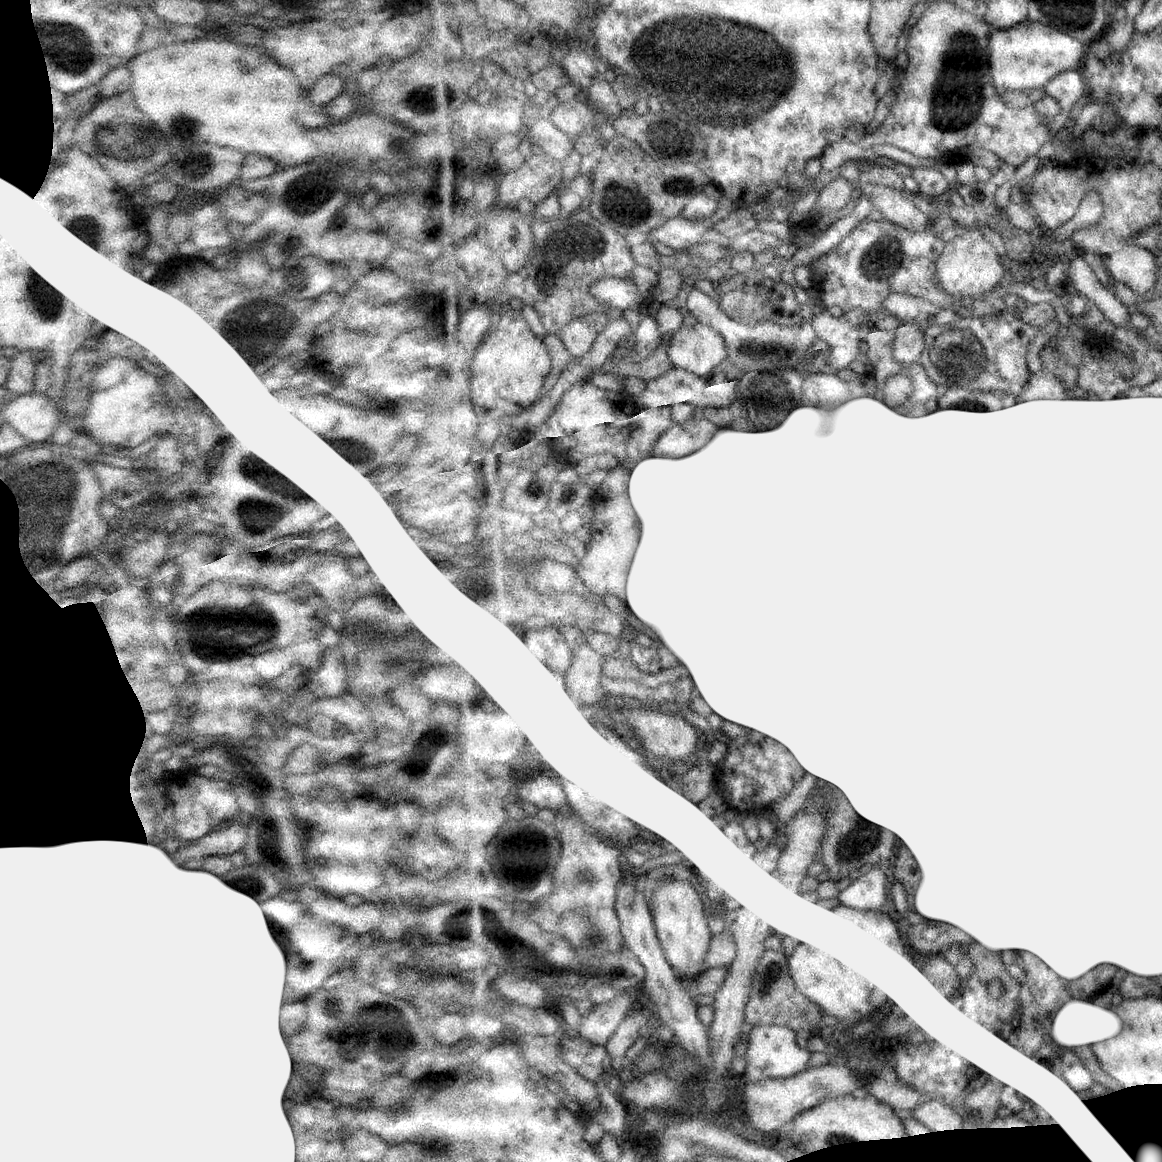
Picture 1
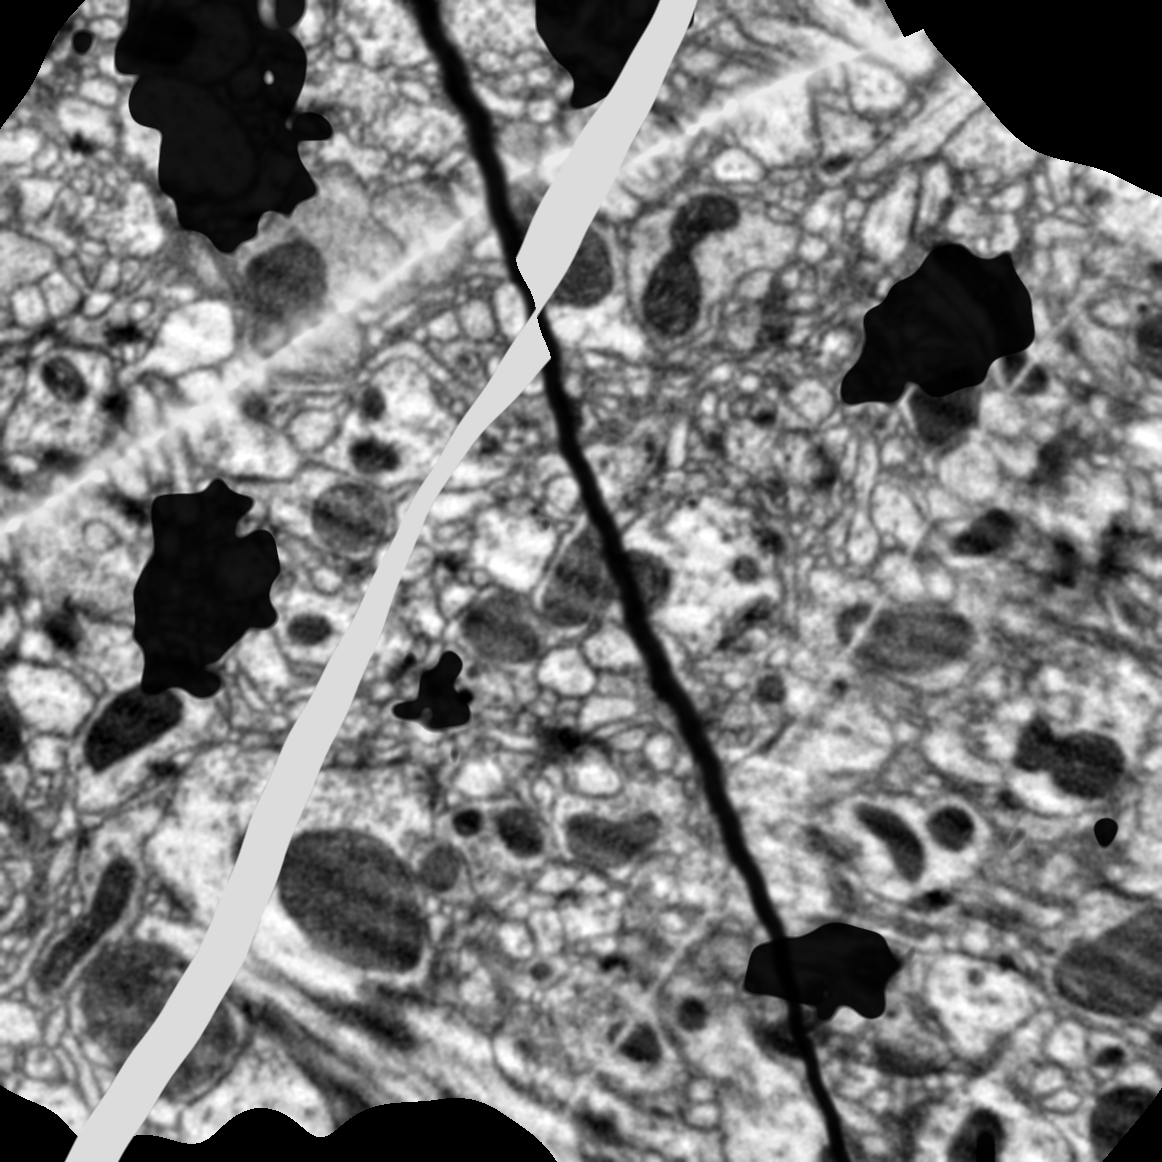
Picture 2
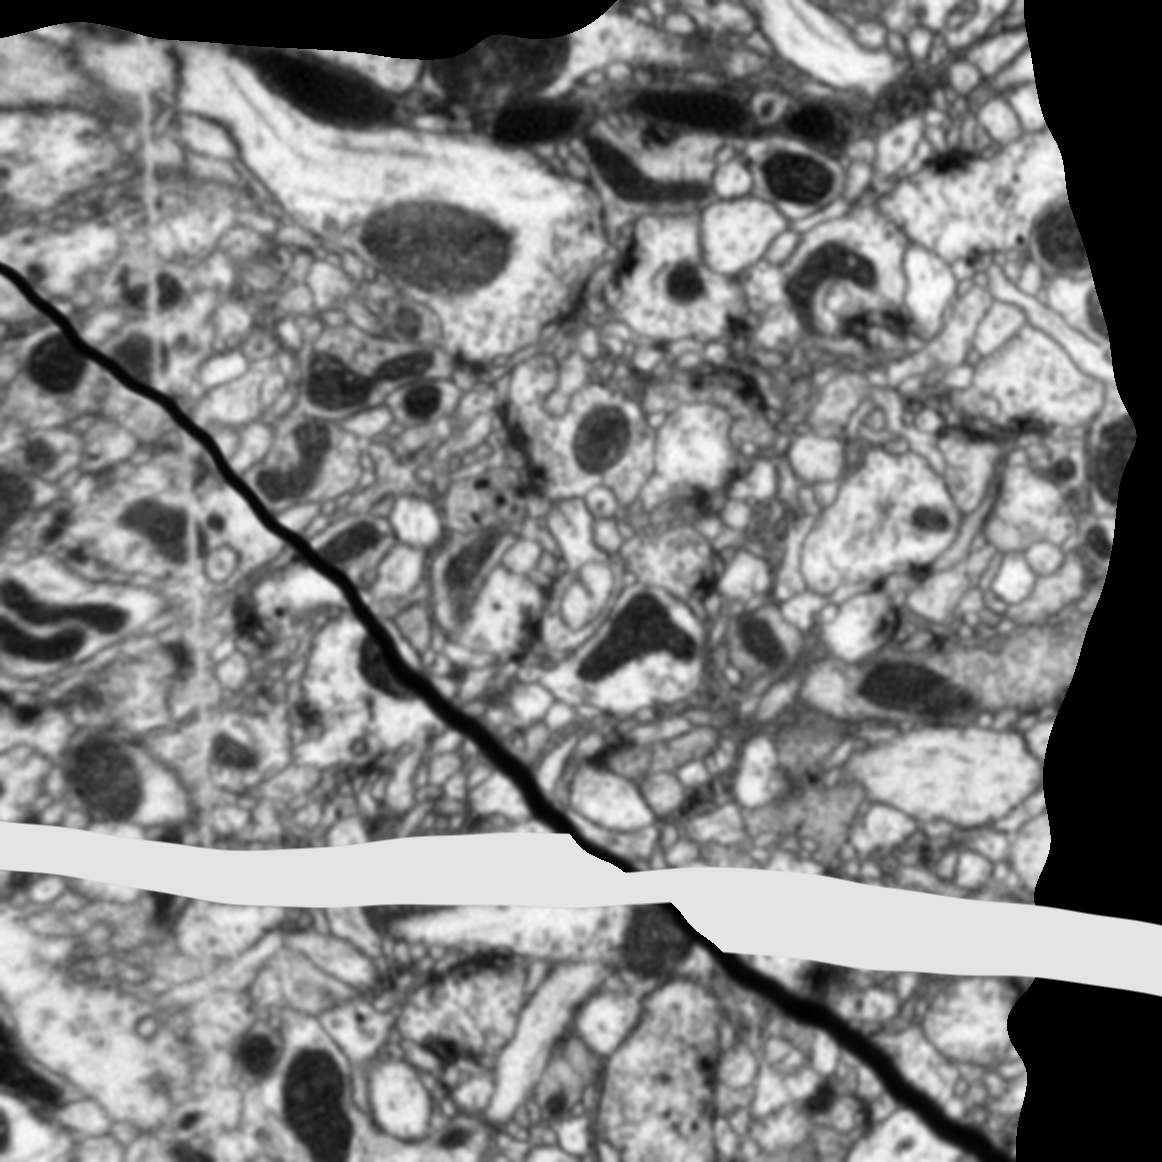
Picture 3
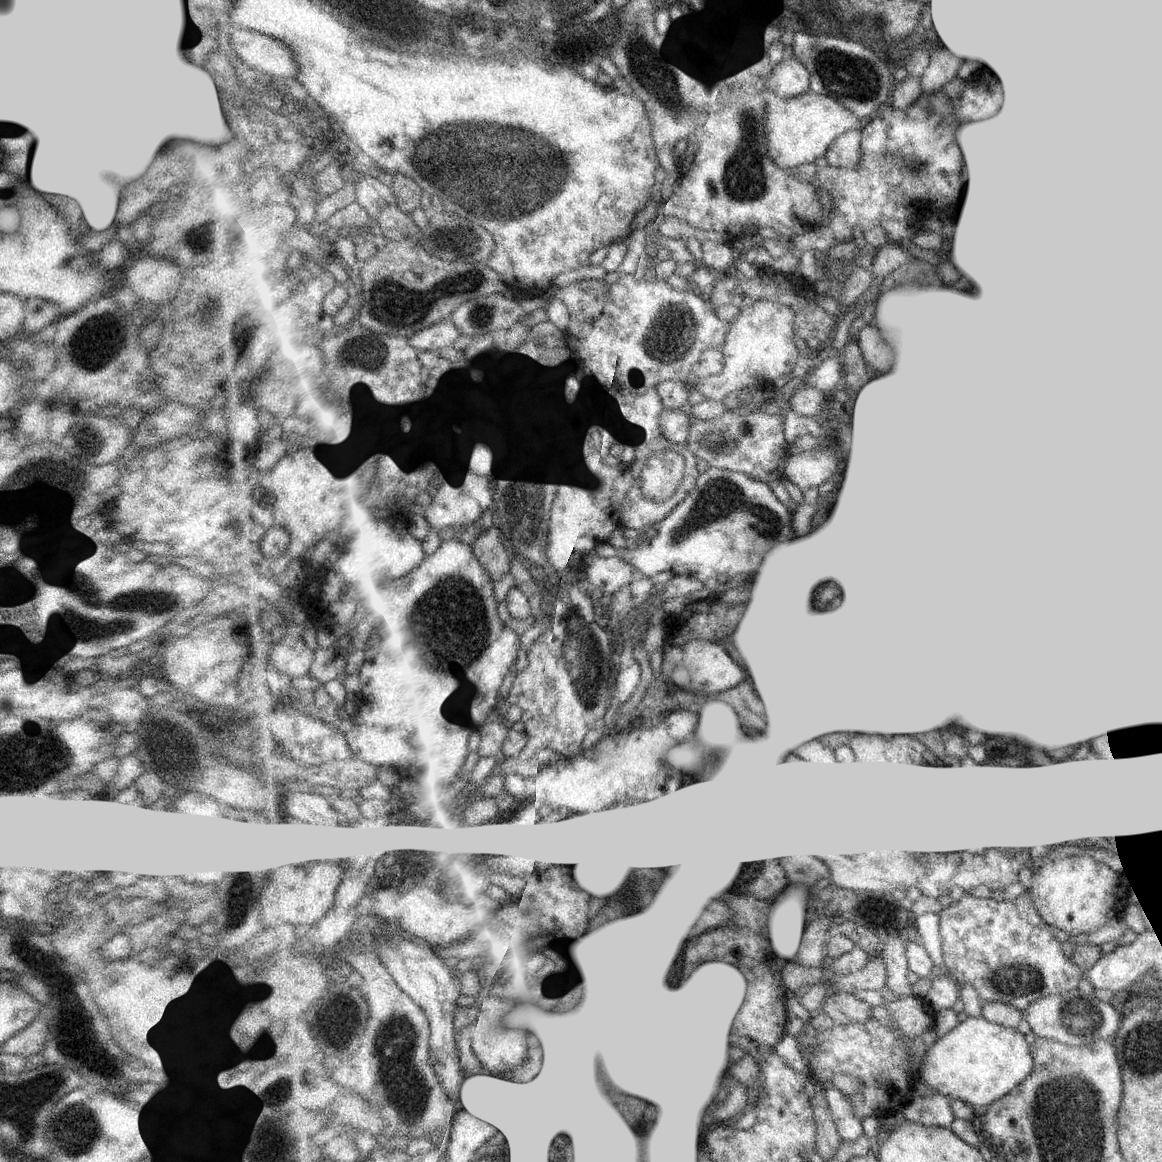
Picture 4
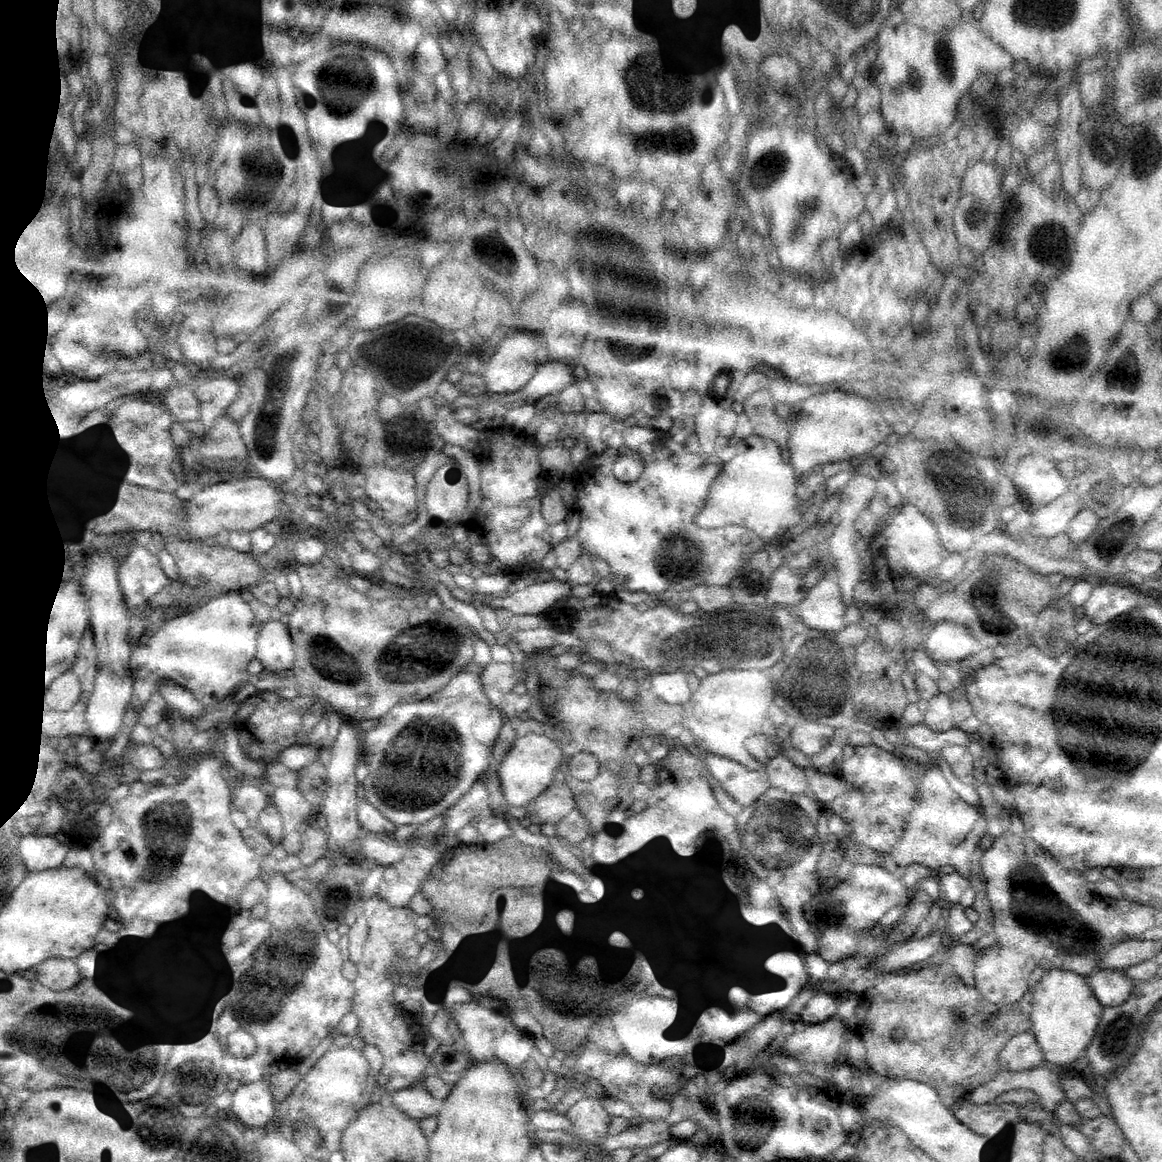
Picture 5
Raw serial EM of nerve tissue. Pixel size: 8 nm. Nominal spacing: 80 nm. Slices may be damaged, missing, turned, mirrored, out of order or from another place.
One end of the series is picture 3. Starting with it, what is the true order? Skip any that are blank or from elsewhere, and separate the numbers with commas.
3, 4, 1, 2, 5

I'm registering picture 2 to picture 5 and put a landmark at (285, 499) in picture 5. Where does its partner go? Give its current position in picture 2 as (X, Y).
(875, 244)

